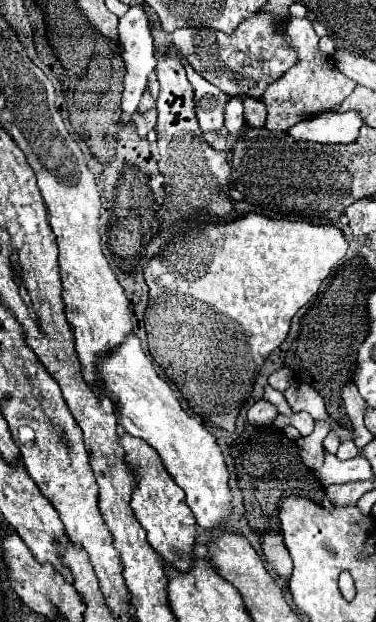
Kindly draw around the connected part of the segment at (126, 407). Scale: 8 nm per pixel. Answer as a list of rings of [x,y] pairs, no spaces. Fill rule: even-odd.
[[[131,334],[115,352],[99,360],[97,374],[107,392],[117,398],[117,420],[119,426],[145,440],[153,446],[171,474],[175,484],[183,488],[187,496],[187,506],[197,518],[197,526],[203,530],[221,528],[231,518],[231,488],[227,484],[229,472],[221,454],[221,448],[215,442],[215,436],[205,430],[201,422],[187,416],[181,408],[177,396],[173,396],[171,386],[159,378],[151,360],[143,354],[139,338]]]

